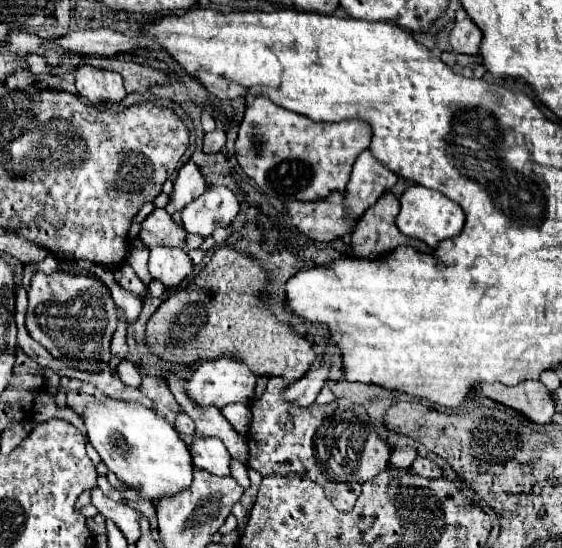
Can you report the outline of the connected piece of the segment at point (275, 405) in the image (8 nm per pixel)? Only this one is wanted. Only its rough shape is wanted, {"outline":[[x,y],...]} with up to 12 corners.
{"outline":[[270,377],[248,465],[306,475],[338,511],[388,467],[362,405],[296,407]]}

